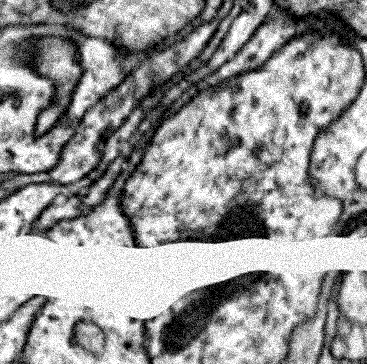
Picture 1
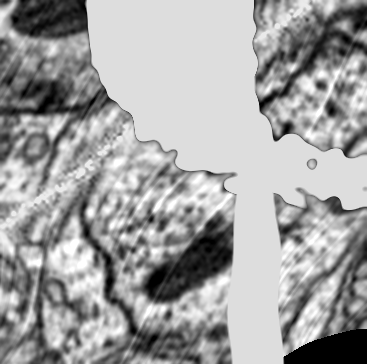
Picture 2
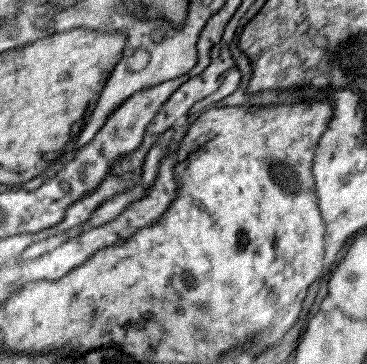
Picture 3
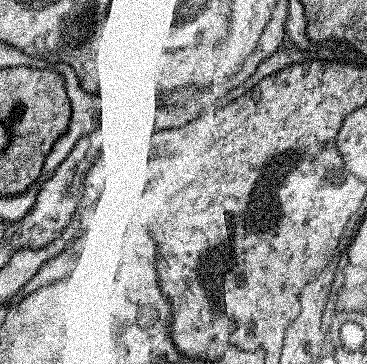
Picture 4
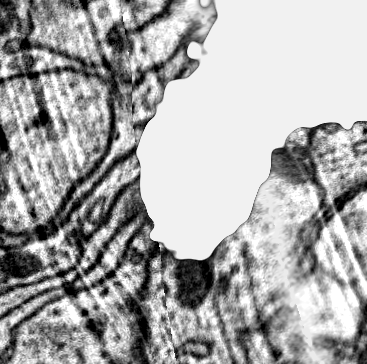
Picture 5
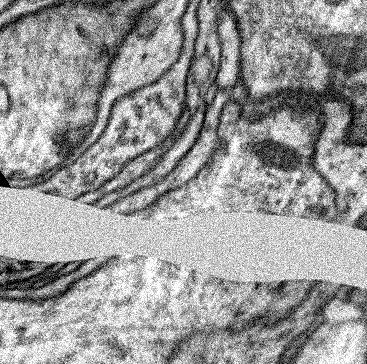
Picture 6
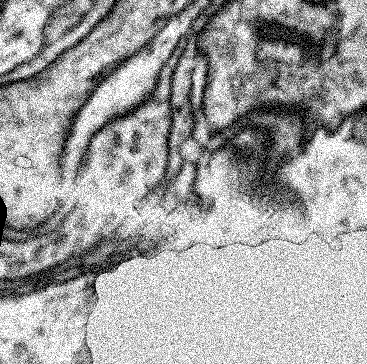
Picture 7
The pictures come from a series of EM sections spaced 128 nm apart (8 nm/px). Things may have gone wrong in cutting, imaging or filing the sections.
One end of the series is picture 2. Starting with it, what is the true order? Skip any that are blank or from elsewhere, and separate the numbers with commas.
2, 1, 4, 5, 3, 6, 7

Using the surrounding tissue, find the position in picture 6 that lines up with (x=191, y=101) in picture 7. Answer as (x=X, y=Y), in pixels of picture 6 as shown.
(x=206, y=52)

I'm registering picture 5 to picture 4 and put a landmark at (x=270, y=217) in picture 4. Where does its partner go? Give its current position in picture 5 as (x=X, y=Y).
(x=255, y=217)

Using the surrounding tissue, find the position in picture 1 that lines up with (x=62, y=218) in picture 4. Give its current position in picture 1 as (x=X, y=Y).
(x=70, y=176)

